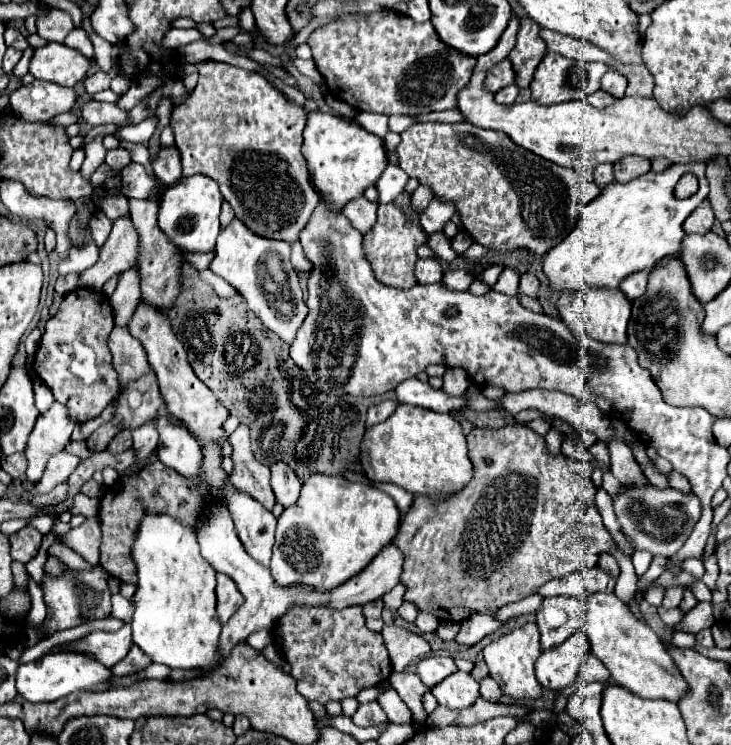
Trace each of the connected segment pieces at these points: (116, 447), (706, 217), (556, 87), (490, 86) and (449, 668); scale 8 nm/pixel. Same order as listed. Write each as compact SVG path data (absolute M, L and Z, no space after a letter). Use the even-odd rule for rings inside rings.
M122 431L122 433L118 433L118 437L106 447L106 451L112 453L112 455L116 455L116 453L122 453L124 449L128 449L130 445L132 445L132 435L130 435L130 431Z
M706 199L706 203L702 203L696 211L694 211L694 215L690 215L688 219L686 219L686 223L684 223L684 233L688 235L688 233L706 233L710 227L712 227L712 223L714 223L714 213L712 213L712 207L710 207L710 203L708 203L708 199Z
M548 53L542 63L538 65L534 79L530 83L532 91L532 101L540 105L554 105L554 103L566 103L574 99L586 99L594 91L600 89L600 79L608 71L604 63L586 63L586 61L576 61L562 57L558 53Z
M504 59L504 61L496 63L486 75L486 89L492 91L492 93L496 93L498 89L508 87L512 83L516 83L516 73L512 69L510 59Z
M432 655L432 657L426 657L416 667L416 675L428 687L434 687L436 683L440 683L446 675L452 675L454 671L458 671L458 669L456 669L456 665L452 663L452 659L448 655Z

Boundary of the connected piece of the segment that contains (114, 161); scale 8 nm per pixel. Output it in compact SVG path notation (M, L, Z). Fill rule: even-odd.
M122 147L108 149L108 153L106 153L106 163L108 163L114 171L122 171L122 169L130 163L130 155L128 155L128 151L124 151Z

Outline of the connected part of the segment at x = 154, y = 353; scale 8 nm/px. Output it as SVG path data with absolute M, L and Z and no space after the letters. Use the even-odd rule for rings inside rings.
M140 301L132 319L128 321L128 331L132 337L136 337L146 355L148 355L148 363L158 379L164 403L168 407L168 411L172 415L176 415L178 419L182 419L192 433L196 435L198 441L202 441L202 451L204 451L204 463L206 463L206 481L214 487L214 495L218 495L218 499L222 499L222 491L218 491L218 483L222 483L222 475L226 475L226 471L220 465L220 449L214 445L214 441L226 439L222 433L222 423L228 417L228 411L216 401L214 393L194 375L188 359L186 359L186 349L184 345L176 339L176 335L170 329L170 321L168 317L158 309L158 307L150 307L150 303Z

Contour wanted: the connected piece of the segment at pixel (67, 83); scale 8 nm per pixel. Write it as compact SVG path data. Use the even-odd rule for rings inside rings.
M54 41L44 47L36 47L30 59L30 73L36 79L52 81L64 87L74 87L82 81L88 67L88 59L80 51Z

